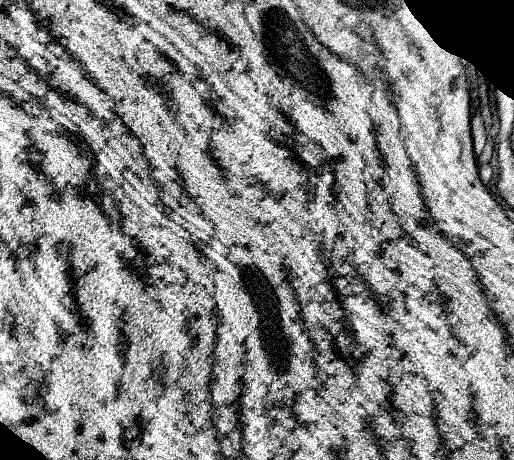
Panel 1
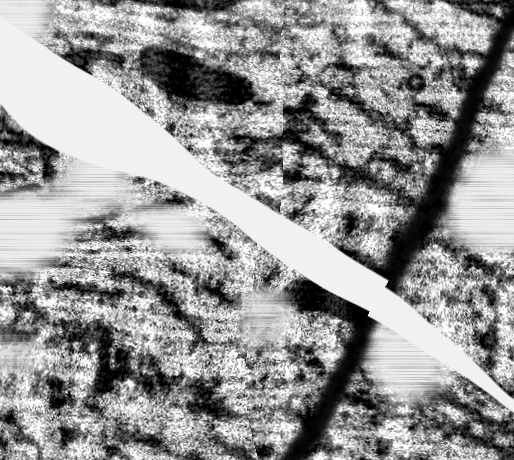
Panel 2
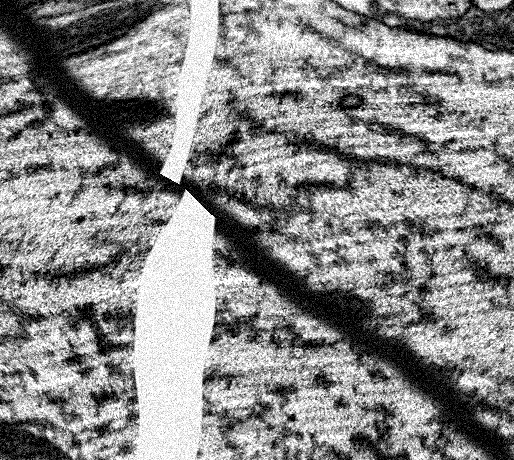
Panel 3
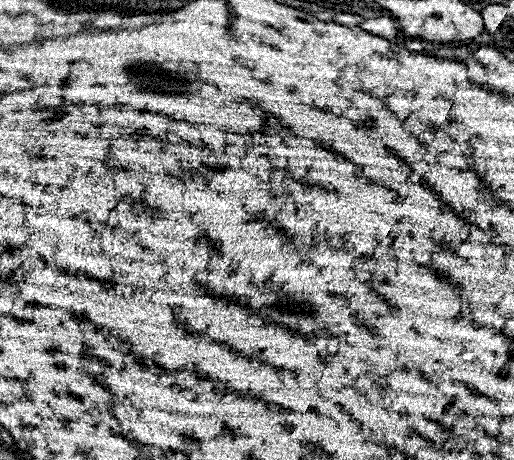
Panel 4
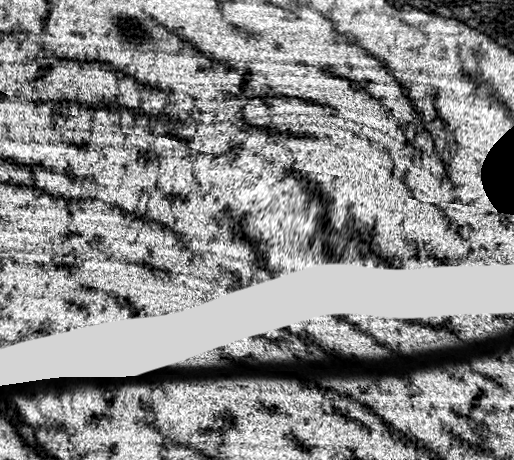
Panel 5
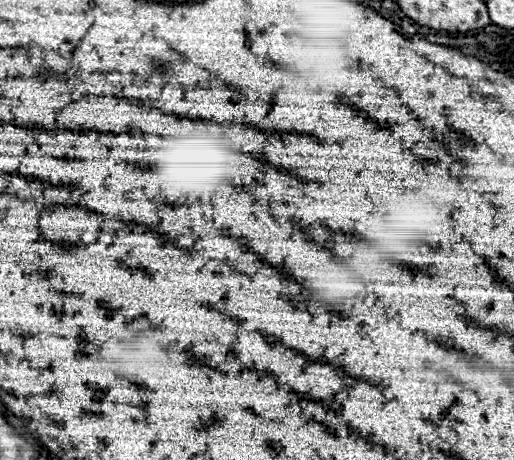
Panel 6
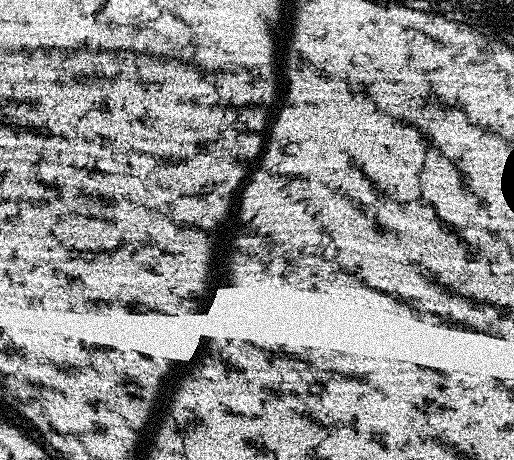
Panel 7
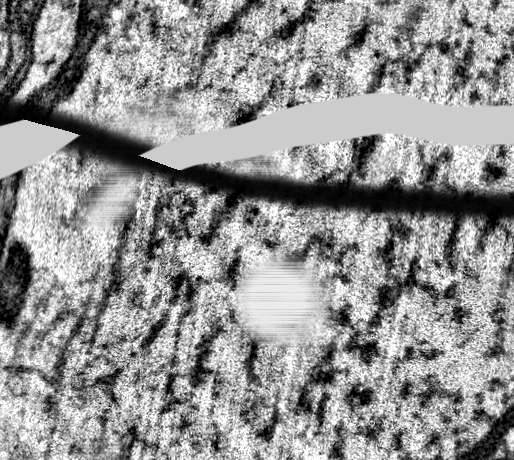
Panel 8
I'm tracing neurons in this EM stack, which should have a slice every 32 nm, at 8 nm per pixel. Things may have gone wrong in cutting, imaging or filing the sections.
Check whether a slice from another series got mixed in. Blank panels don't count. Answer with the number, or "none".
none

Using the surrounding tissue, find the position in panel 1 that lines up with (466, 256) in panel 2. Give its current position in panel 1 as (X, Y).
(375, 439)

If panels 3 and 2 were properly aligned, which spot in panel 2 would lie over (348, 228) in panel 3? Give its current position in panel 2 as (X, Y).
(391, 202)

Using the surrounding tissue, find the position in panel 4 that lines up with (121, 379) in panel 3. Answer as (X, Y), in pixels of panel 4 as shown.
(92, 387)

